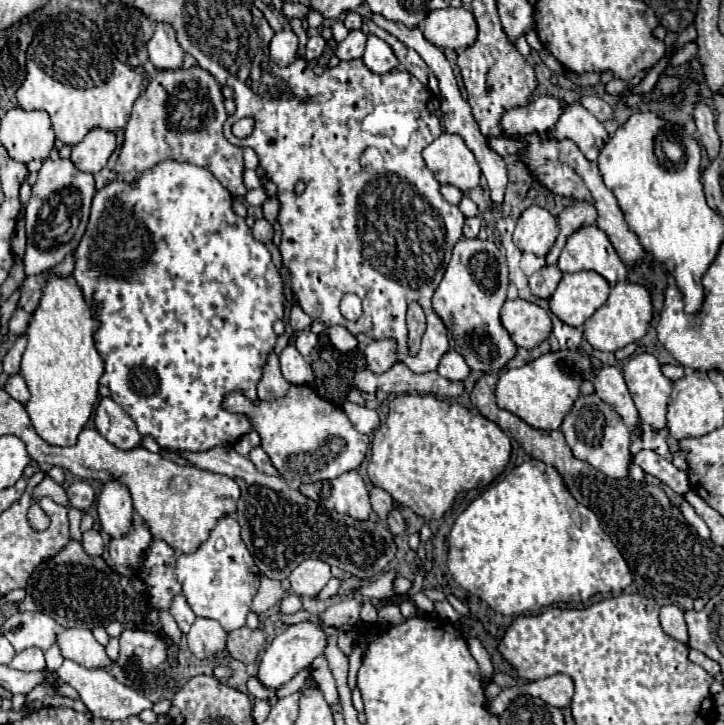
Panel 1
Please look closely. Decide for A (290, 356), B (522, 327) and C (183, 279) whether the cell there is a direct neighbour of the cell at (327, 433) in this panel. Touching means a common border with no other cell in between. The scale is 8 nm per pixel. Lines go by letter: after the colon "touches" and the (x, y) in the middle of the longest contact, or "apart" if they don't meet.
A: touches (302, 384)
B: apart
C: touches (238, 412)

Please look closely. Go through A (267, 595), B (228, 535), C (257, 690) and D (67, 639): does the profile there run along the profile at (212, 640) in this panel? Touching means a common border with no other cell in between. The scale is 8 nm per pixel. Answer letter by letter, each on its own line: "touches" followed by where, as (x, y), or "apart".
A: apart
B: touches (215, 620)
C: apart
D: apart

